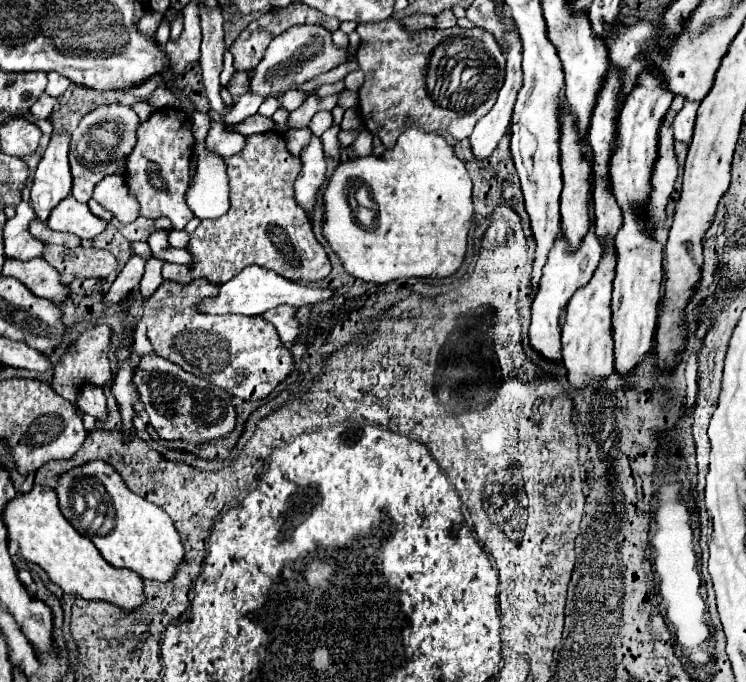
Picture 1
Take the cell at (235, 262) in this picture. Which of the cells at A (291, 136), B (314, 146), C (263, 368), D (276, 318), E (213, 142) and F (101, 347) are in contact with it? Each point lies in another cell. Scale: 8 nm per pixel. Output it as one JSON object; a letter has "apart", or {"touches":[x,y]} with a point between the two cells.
{"A":{"touches":[287,147]},"B":{"touches":[294,191]},"C":{"touches":[192,281]},"D":"apart","E":{"touches":[238,151]},"F":"apart"}

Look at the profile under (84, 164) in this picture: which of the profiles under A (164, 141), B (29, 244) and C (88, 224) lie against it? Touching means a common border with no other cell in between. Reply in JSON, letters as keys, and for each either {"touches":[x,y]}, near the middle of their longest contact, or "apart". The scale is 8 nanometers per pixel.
{"A":{"touches":[136,140]},"B":"apart","C":{"touches":[77,199]}}

